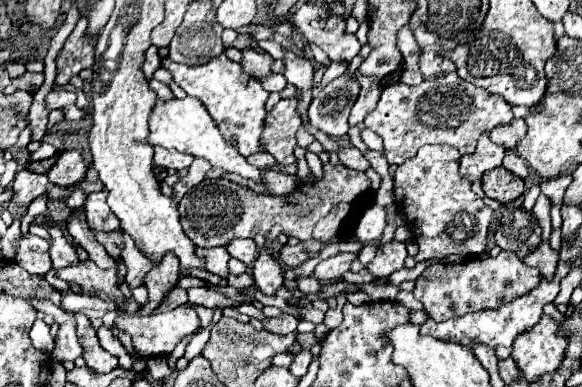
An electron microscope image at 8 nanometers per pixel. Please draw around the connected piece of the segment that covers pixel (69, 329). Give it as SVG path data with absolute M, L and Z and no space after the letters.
M29 300L39 312L49 312L55 322L59 325L58 333L55 337L55 346L50 356L52 362L74 362L79 356L82 355L83 349L81 348L77 334L76 334L76 321L73 320L73 314L65 314L61 308L57 308L51 300Z

